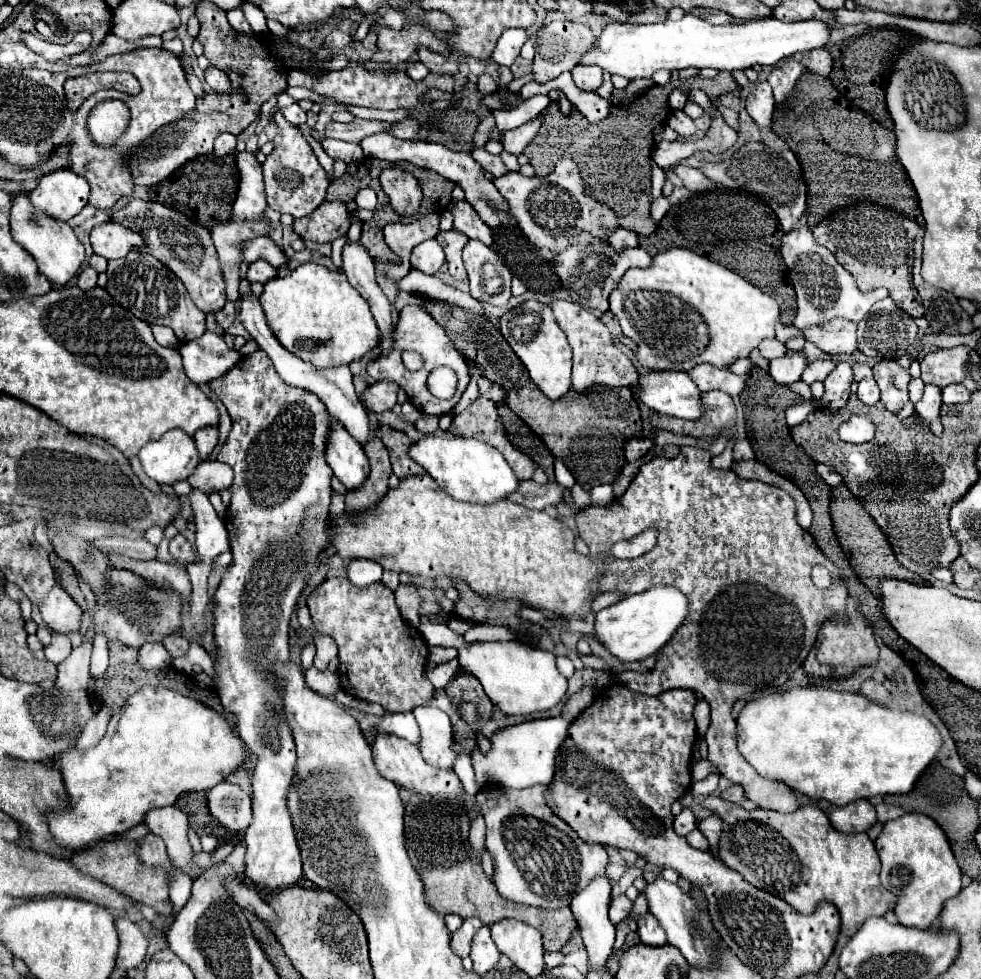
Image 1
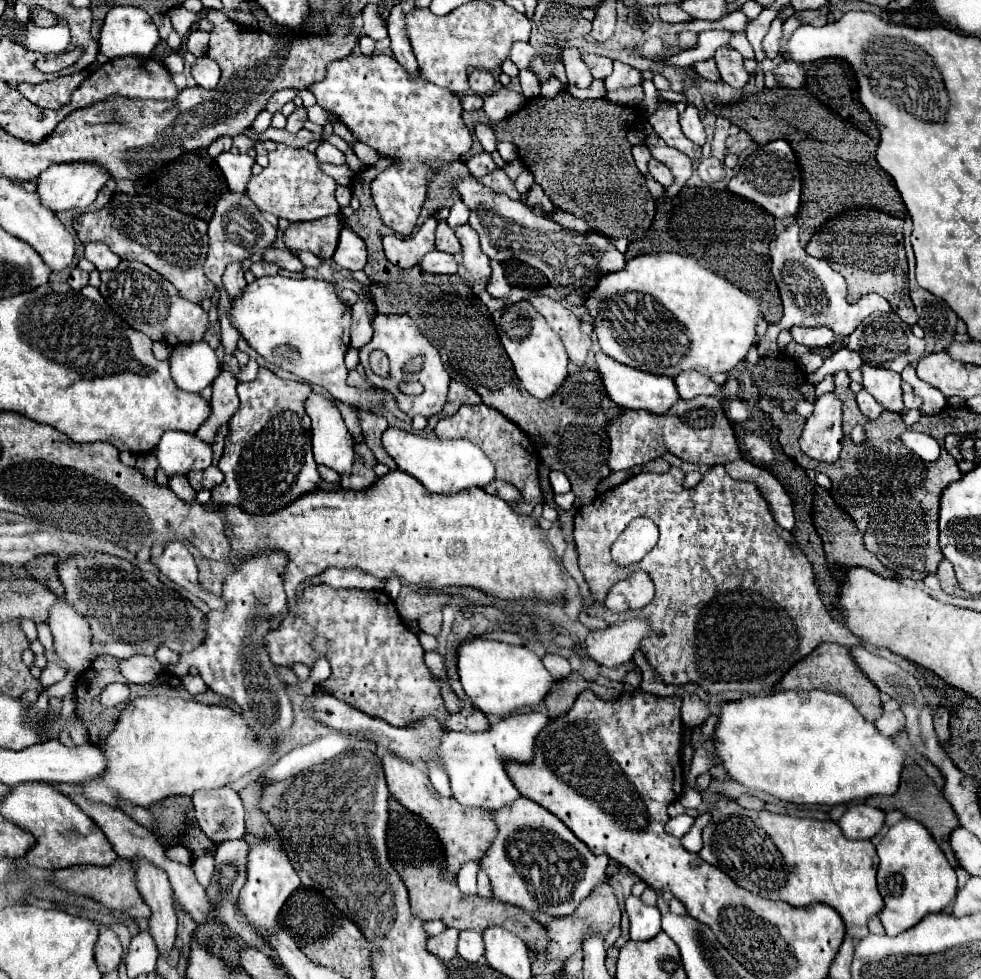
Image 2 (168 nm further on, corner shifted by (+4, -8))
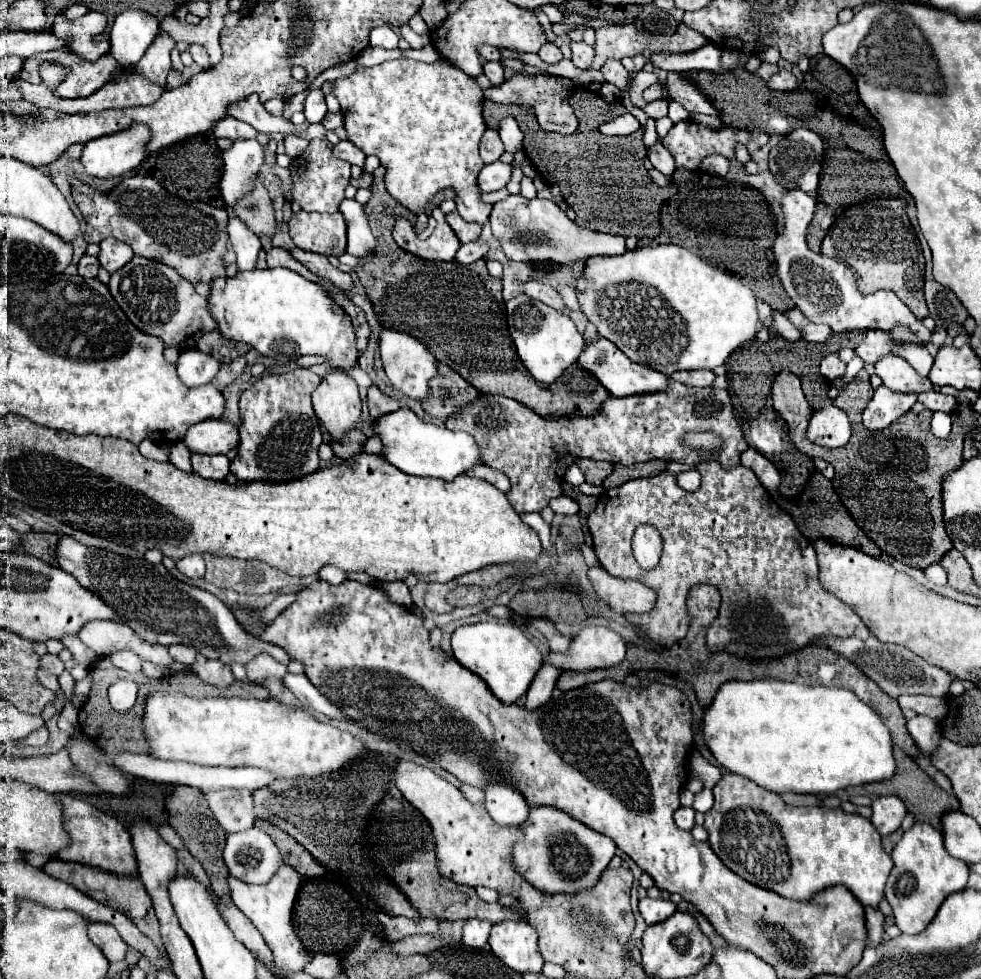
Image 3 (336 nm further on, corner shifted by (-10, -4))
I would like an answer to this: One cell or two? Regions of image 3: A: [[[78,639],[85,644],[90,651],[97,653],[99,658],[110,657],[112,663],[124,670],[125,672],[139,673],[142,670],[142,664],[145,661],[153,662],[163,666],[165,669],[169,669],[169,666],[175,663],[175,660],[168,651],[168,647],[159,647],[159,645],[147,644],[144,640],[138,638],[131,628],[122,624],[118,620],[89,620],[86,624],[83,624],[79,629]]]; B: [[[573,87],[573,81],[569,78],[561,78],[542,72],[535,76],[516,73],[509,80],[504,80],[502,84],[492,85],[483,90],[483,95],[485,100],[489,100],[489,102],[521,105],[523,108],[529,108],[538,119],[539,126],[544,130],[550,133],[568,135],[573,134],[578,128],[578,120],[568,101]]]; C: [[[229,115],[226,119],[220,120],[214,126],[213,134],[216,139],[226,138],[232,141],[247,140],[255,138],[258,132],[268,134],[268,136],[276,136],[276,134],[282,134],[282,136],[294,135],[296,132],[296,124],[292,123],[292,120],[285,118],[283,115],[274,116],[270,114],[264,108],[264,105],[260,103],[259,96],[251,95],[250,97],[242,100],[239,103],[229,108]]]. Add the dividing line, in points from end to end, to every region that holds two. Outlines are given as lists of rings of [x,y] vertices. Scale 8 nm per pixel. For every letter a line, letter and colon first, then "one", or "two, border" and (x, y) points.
A: two, border (109, 656), (116, 651), (130, 650), (145, 660)
B: one
C: two, border (229, 114), (248, 122), (257, 132)

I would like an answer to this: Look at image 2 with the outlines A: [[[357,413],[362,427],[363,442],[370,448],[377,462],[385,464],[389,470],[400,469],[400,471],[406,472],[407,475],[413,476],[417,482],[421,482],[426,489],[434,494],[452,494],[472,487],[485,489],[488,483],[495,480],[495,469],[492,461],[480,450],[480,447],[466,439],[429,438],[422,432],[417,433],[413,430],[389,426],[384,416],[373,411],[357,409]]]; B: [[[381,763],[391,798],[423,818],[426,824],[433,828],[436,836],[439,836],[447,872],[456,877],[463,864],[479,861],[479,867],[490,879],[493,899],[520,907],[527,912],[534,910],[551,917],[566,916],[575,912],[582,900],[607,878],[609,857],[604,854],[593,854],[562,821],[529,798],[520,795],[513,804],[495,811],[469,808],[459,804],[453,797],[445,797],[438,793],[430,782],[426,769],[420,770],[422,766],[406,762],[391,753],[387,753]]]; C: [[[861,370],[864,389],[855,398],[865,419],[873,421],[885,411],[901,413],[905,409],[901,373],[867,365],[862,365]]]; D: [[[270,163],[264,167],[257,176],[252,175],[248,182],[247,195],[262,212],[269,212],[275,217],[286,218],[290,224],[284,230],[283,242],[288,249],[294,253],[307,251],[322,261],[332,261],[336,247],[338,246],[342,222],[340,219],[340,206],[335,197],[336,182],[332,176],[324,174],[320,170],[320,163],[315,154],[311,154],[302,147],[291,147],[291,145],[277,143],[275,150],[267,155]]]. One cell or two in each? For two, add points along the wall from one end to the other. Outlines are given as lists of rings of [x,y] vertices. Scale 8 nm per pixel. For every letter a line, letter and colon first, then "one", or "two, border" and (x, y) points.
A: two, border (389, 427), (380, 435), (380, 442), (387, 456), (397, 468)
B: two, border (493, 811), (492, 818), (496, 825), (496, 834), (479, 861)
C: two, border (864, 389), (875, 399), (885, 410)
D: two, border (338, 215), (332, 214), (317, 217), (313, 220), (293, 221), (290, 223)

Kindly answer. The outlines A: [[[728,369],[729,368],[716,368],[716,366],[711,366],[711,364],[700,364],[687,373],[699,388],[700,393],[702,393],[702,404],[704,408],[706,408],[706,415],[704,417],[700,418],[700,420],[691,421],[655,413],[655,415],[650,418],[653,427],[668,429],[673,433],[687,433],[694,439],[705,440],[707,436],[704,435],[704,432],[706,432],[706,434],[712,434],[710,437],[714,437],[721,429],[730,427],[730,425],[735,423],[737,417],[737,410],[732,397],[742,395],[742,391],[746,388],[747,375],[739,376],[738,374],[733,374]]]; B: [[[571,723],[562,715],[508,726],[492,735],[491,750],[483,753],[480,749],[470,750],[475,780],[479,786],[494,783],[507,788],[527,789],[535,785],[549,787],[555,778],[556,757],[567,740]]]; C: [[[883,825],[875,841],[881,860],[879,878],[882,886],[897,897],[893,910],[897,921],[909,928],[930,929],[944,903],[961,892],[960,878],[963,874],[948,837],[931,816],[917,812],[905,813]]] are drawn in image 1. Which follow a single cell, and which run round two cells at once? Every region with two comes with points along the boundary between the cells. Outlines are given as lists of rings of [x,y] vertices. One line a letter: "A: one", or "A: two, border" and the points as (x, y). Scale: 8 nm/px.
A: two, border (702, 393), (711, 389), (719, 389), (731, 397)
B: one
C: one

